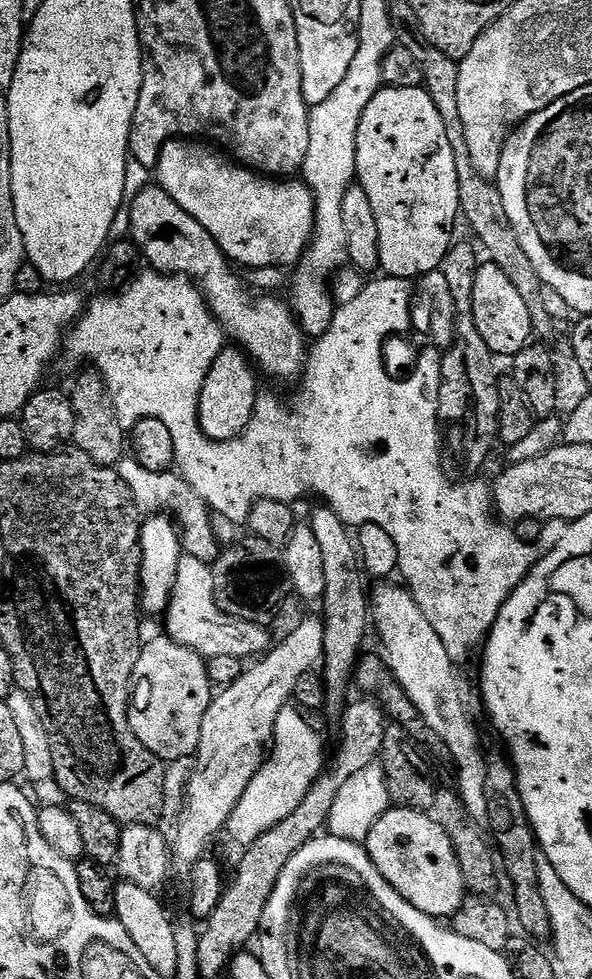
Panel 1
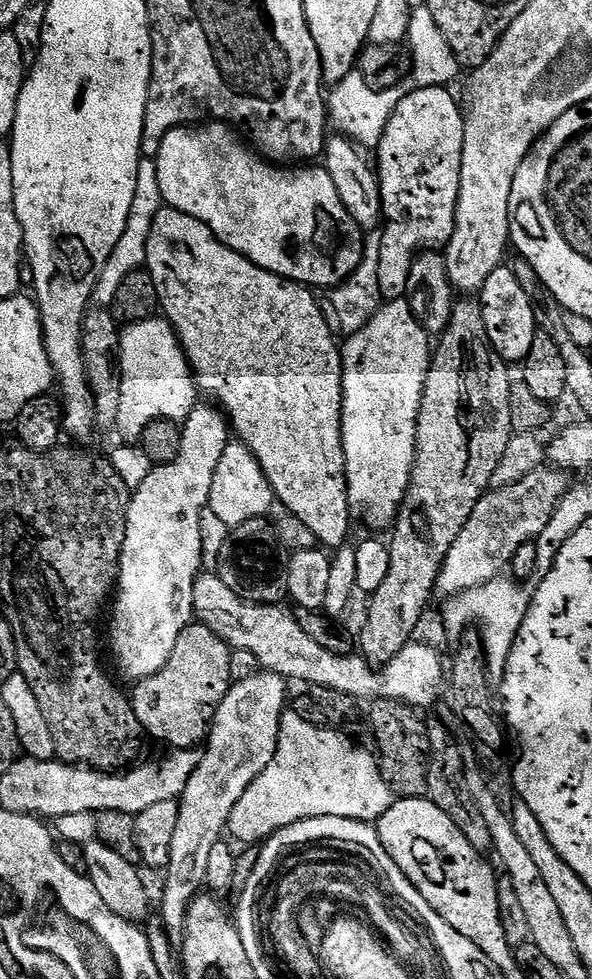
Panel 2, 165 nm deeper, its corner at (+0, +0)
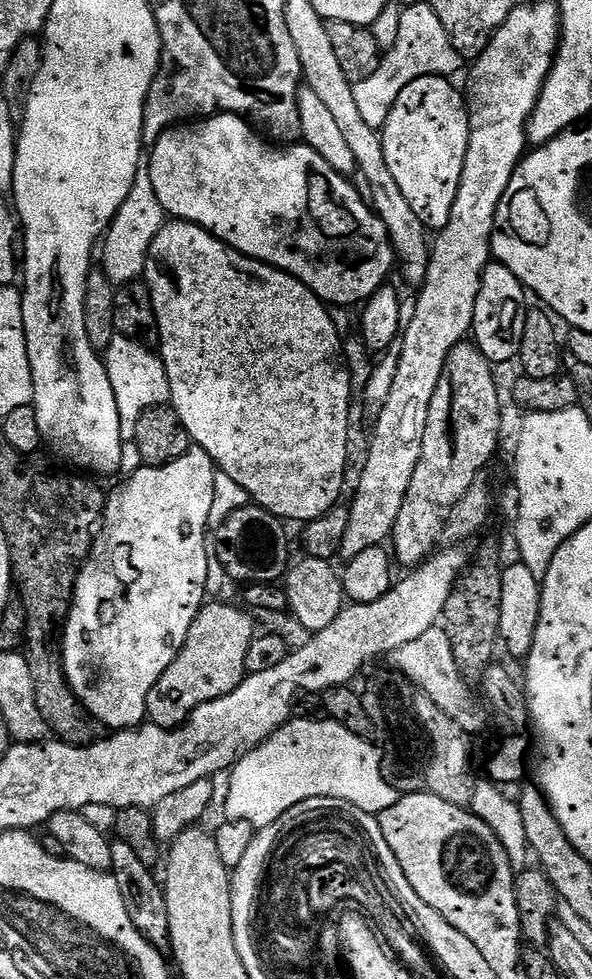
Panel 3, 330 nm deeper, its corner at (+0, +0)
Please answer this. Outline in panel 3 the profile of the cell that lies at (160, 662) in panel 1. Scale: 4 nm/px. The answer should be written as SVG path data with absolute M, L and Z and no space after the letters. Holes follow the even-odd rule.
M205 603L176 661L165 670L148 696L148 716L159 728L183 728L196 710L238 690L248 666L246 658L258 629L243 607Z

